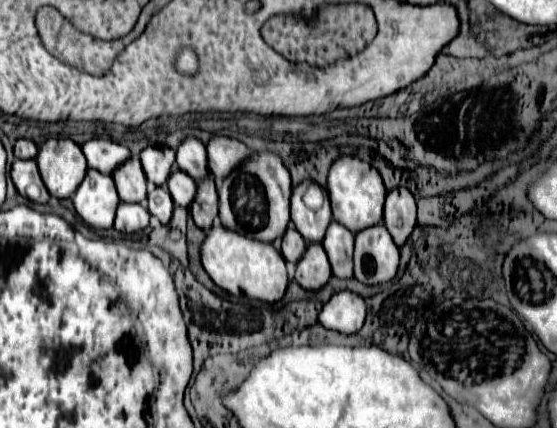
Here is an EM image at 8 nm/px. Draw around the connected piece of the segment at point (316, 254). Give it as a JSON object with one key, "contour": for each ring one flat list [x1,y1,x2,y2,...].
{"contour":[[308,243,302,259,296,265,296,281,304,287,304,289,320,289,326,285,326,281,330,279,332,271,330,271,330,263,326,257,326,251,320,243]]}

